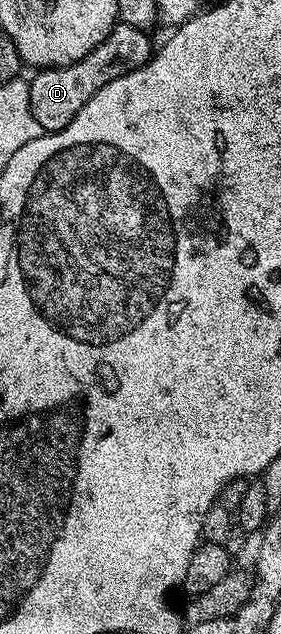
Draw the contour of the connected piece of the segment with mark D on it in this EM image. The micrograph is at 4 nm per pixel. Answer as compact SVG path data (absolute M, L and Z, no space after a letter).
M118 22L94 50L84 54L84 58L80 58L80 62L72 62L68 66L59 68L37 69L33 73L34 77L29 77L28 83L30 85L30 113L38 123L39 129L43 133L64 130L64 126L68 126L68 122L72 122L72 118L76 118L76 114L80 114L80 110L86 105L88 98L92 98L92 94L96 94L96 90L108 86L108 82L112 82L132 70L145 68L146 63L156 51L156 44L150 41L150 35L151 33L145 28L133 28Z

